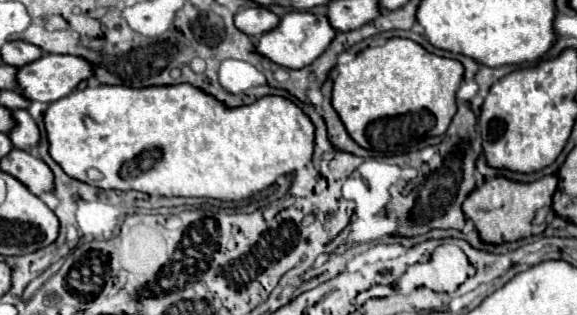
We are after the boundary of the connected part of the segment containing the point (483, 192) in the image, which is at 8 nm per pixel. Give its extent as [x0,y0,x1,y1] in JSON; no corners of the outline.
[462,174,558,244]

